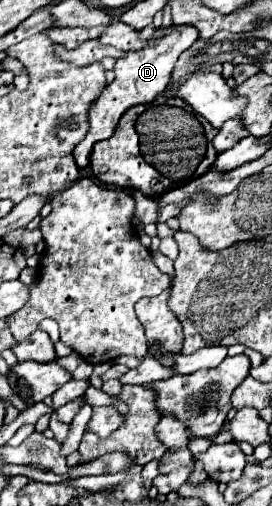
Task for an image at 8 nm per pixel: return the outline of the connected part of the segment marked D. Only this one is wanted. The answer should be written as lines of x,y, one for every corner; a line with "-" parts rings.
178,26
172,32
168,32
166,36
158,38
158,40
150,40
146,42
146,46
142,50
136,52
128,52
126,58
116,62
114,68
114,82
106,86
106,90
102,92
102,96
92,104
90,108
90,130
86,134
86,138
74,148
74,158
78,168
86,168
90,162
90,154
96,142
108,140
114,134
114,128
118,124
118,120
122,118
122,114
138,104
148,104
152,102
160,92
166,90
172,68
178,60
178,56
188,50
194,42
198,40
198,30
196,26

